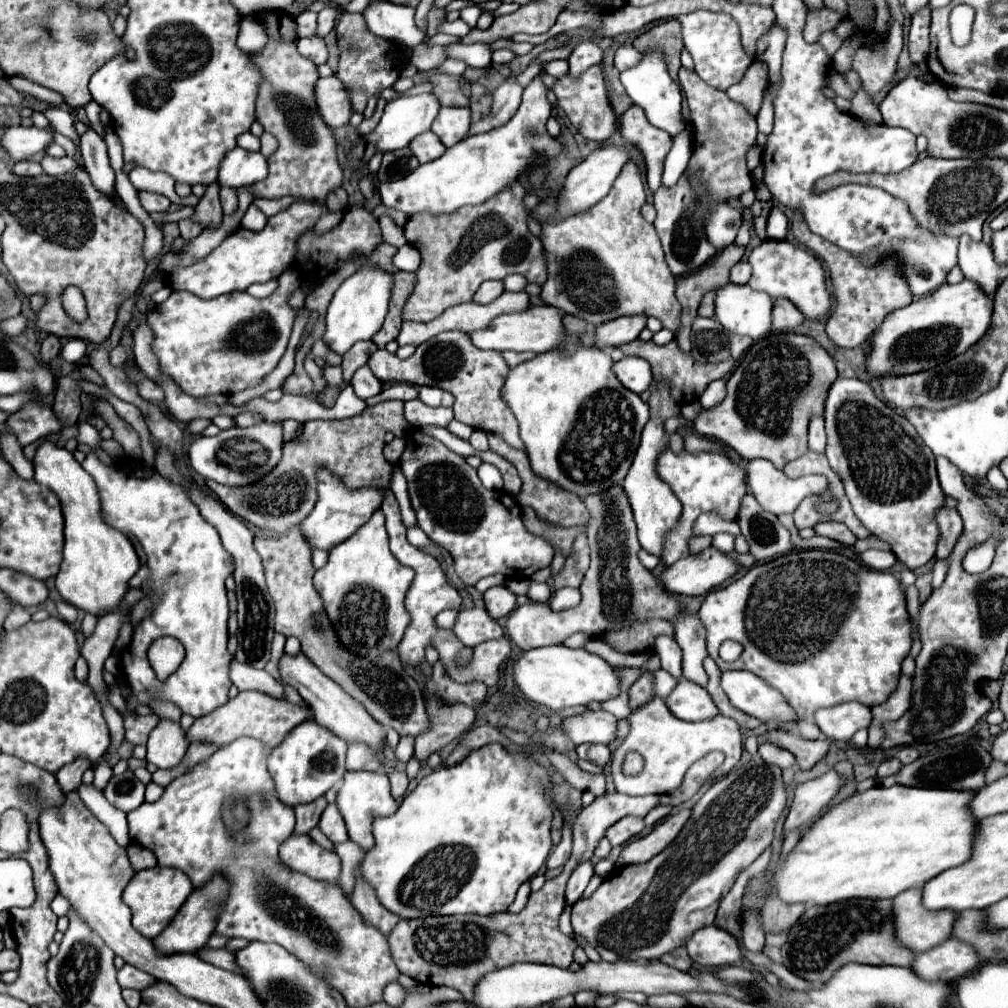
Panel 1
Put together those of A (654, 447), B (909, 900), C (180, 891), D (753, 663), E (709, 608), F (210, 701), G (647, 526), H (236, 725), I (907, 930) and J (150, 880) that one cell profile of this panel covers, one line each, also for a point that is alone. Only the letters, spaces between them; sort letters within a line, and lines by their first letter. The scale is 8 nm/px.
A G
B I
C J
D E
F
H

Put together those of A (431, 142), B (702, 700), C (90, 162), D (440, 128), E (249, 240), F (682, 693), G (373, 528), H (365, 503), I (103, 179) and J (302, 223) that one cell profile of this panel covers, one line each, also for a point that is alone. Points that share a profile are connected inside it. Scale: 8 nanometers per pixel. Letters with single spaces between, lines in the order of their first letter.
A
B F
C I
D
E J
G
H

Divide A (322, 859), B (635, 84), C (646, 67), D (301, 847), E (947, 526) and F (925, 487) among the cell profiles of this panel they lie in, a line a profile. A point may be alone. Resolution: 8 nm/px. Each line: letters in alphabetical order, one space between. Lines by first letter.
A D
B C
E
F

